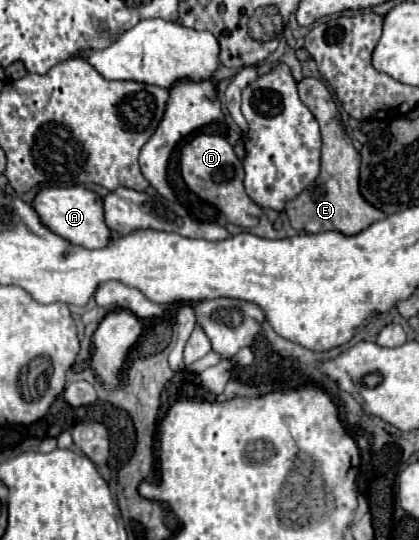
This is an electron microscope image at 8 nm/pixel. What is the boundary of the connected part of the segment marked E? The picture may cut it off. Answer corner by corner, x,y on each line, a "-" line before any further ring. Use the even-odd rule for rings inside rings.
303,79
297,87
299,87
301,101
309,107
309,111
319,121
321,137
323,137
323,155
321,155
321,173
315,179
315,183
311,183
311,187
303,189
295,199
287,203
285,213
289,217
289,223
293,229
305,233
339,231
347,237
357,235
359,231
367,229
371,223
379,219
385,219
387,215
383,215
383,211
379,211
377,207
371,207
371,203
367,203
363,195
359,195
361,155
353,147
351,139
347,137
335,101
327,91
327,87
319,79

